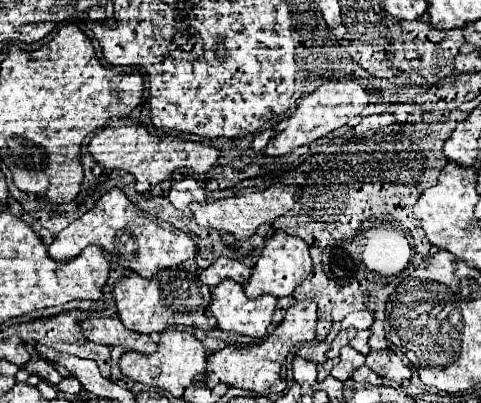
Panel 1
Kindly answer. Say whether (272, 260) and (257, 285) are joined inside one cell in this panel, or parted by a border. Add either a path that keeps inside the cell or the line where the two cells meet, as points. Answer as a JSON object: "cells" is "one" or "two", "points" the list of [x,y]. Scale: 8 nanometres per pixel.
{"cells":"one","points":[[264,273]]}

